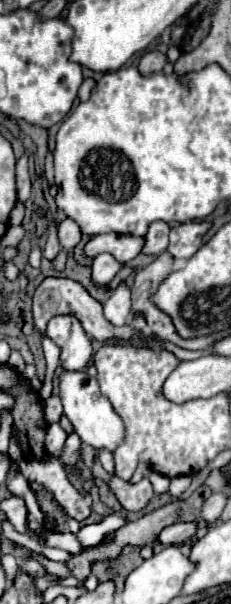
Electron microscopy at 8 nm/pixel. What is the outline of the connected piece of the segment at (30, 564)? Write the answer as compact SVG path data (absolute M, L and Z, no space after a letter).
M24 558L20 564L22 564L22 566L24 566L24 570L28 570L28 574L32 574L34 578L42 578L42 576L46 576L46 574L48 574L48 572L46 572L46 568L42 566L42 562L38 562L38 560Z

